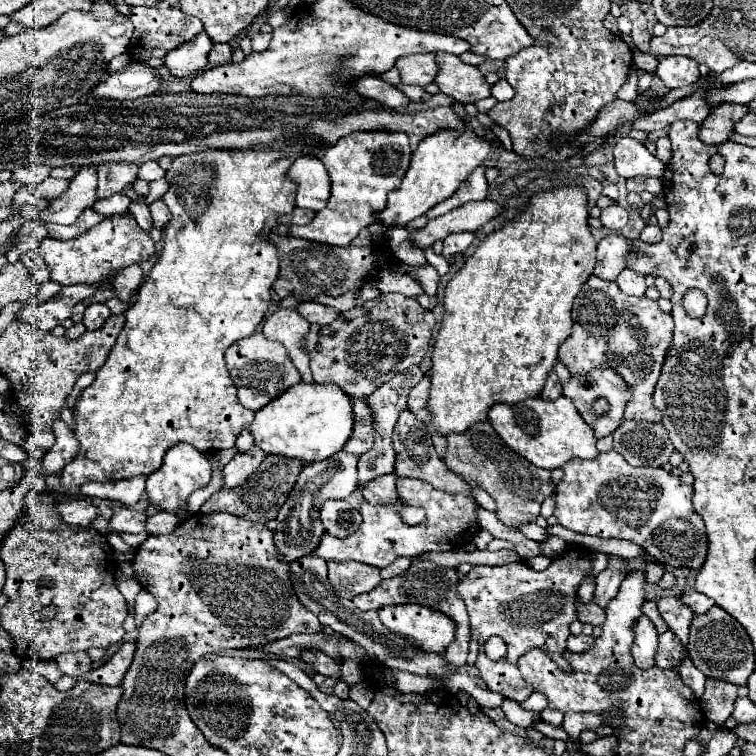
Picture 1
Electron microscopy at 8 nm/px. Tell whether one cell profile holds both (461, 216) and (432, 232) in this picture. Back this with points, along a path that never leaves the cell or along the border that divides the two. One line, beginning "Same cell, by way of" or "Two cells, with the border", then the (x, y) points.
Same cell, by way of (451, 224)

